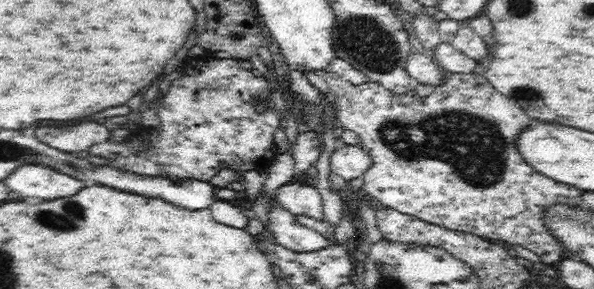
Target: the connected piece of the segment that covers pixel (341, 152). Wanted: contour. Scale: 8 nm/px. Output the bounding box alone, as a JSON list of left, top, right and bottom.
[330,143,371,182]

